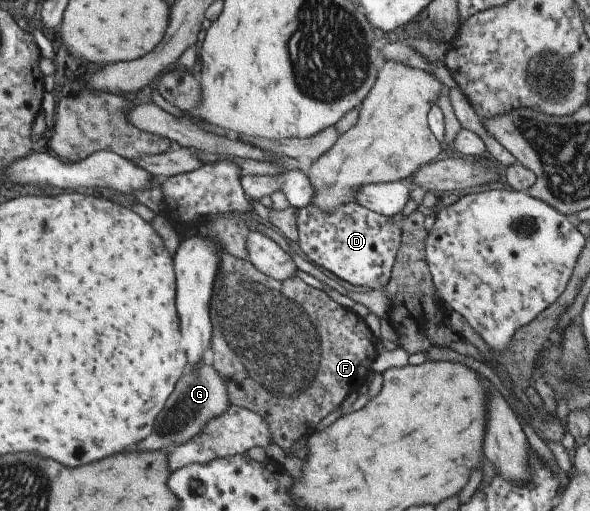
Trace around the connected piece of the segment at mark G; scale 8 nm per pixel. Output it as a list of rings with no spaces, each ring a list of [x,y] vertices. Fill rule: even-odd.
[[[199,361],[191,368],[186,367],[183,375],[175,383],[173,391],[165,400],[160,414],[155,418],[151,433],[135,445],[135,451],[159,451],[159,449],[168,451],[176,445],[183,445],[191,441],[205,427],[209,419],[221,415],[229,406],[225,383],[217,375],[213,365],[206,365],[203,361]]]

